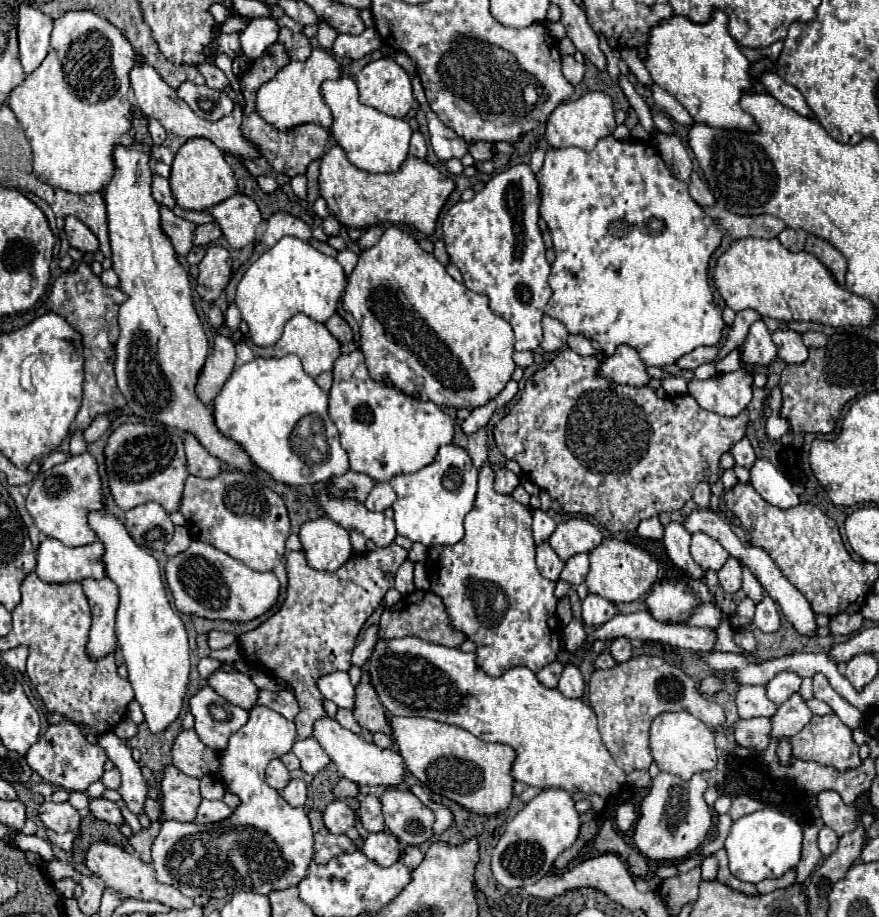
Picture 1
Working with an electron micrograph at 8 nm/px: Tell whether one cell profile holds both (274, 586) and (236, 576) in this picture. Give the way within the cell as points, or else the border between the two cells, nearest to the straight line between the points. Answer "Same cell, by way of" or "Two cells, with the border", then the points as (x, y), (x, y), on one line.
Same cell, by way of (255, 582)

